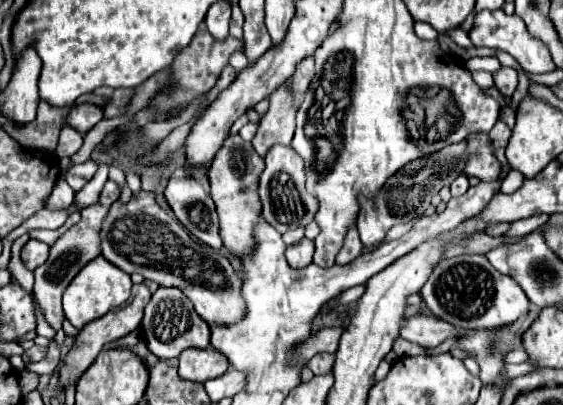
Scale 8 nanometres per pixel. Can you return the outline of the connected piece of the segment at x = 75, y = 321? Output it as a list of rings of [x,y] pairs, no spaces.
[[[99,256],[91,262],[87,262],[87,266],[83,266],[83,270],[79,270],[79,274],[71,280],[69,288],[63,294],[63,312],[65,312],[65,318],[75,328],[83,328],[91,320],[105,316],[111,308],[123,306],[129,300],[129,296],[131,296],[129,274]]]

